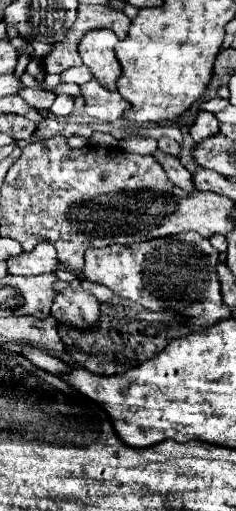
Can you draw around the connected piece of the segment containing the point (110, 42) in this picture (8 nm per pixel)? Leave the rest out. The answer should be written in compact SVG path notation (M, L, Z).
M99 29L87 33L87 37L79 43L79 53L83 63L91 69L93 77L107 89L117 89L117 79L121 77L121 65L115 57L115 45L117 45L115 33L109 29Z

